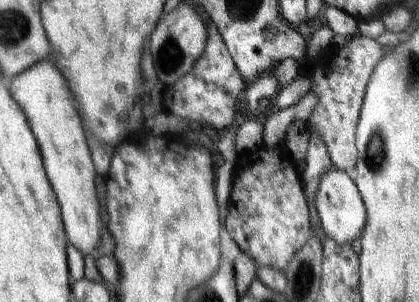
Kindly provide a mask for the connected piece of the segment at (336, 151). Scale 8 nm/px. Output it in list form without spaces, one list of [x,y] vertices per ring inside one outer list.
[[[357,34],[345,48],[333,47],[326,58],[309,59],[302,69],[315,86],[312,91],[319,97],[317,107],[312,111],[306,126],[311,132],[315,129],[326,144],[335,169],[352,173],[358,150],[356,147],[356,128],[365,89],[375,65],[383,58],[385,47],[379,45],[376,36]]]

